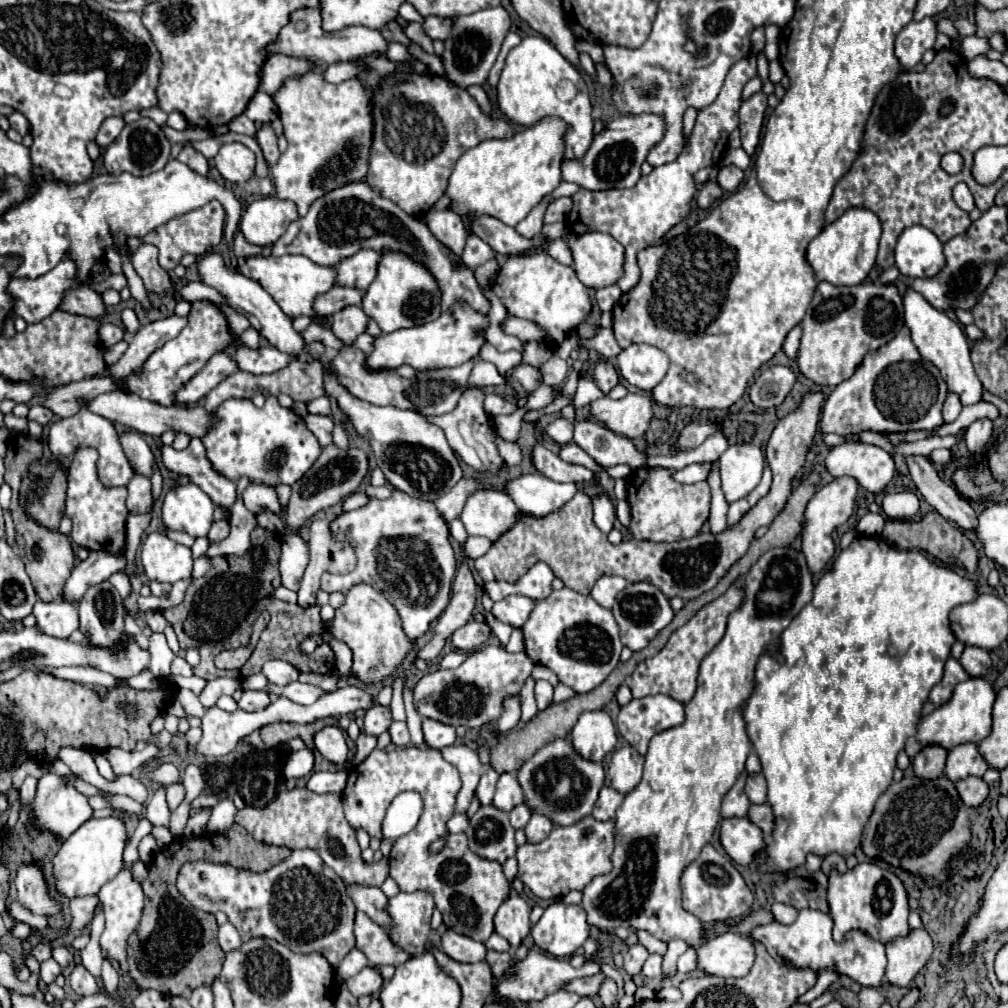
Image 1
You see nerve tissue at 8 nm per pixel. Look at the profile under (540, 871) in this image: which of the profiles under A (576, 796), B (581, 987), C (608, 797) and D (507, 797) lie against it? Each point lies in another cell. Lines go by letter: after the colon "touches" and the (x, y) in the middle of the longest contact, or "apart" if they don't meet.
A: touches (571, 823)
B: apart
C: touches (601, 820)
D: apart

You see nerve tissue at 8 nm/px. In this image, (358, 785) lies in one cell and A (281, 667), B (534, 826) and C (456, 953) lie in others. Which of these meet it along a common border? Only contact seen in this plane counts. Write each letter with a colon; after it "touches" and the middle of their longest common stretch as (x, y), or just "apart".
A: apart
B: apart
C: touches (465, 935)

